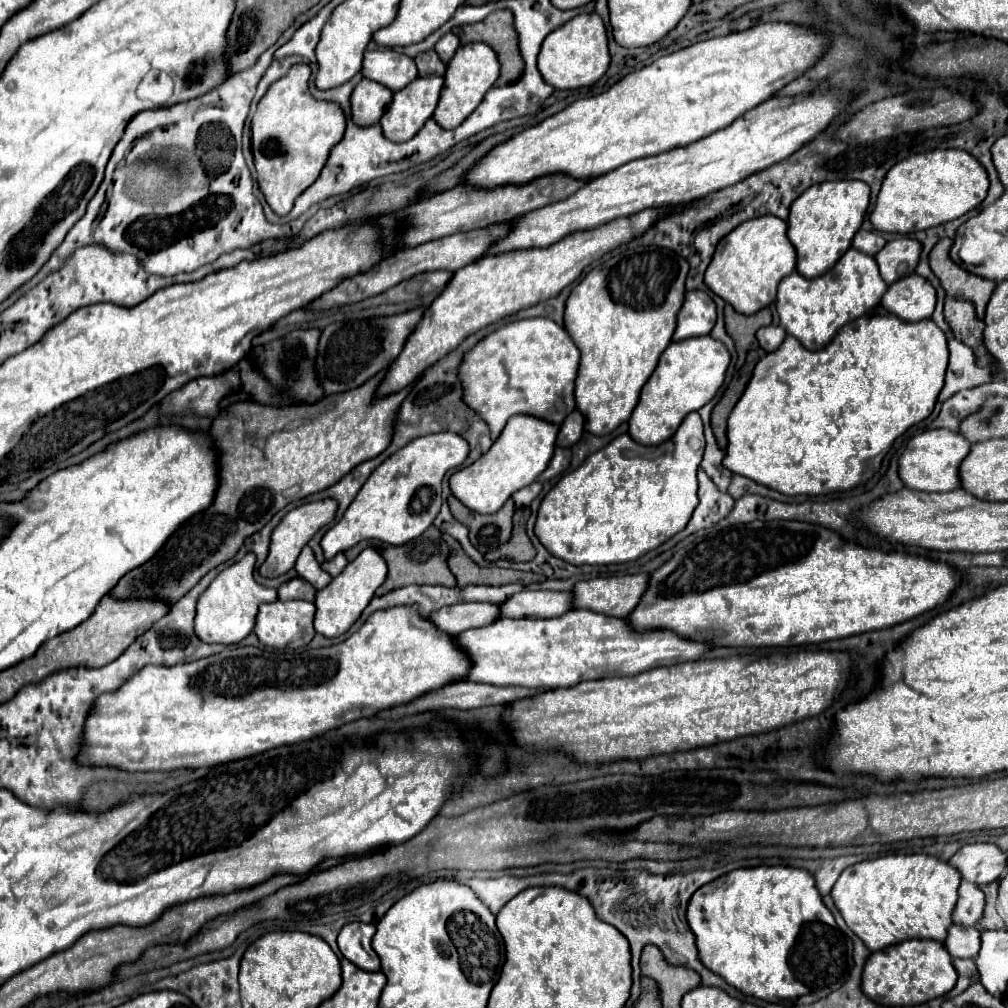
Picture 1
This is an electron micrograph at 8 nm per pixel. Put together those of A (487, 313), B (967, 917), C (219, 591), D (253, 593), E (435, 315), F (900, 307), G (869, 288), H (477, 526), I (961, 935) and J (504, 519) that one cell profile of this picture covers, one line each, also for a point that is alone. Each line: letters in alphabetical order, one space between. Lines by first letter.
A E
B
C D
F
G
H J
I

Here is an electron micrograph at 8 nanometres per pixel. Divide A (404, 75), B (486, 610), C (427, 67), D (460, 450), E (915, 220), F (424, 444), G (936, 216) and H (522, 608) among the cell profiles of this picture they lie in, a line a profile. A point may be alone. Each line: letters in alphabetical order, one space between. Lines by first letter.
A
B
C
D F
E G
H

